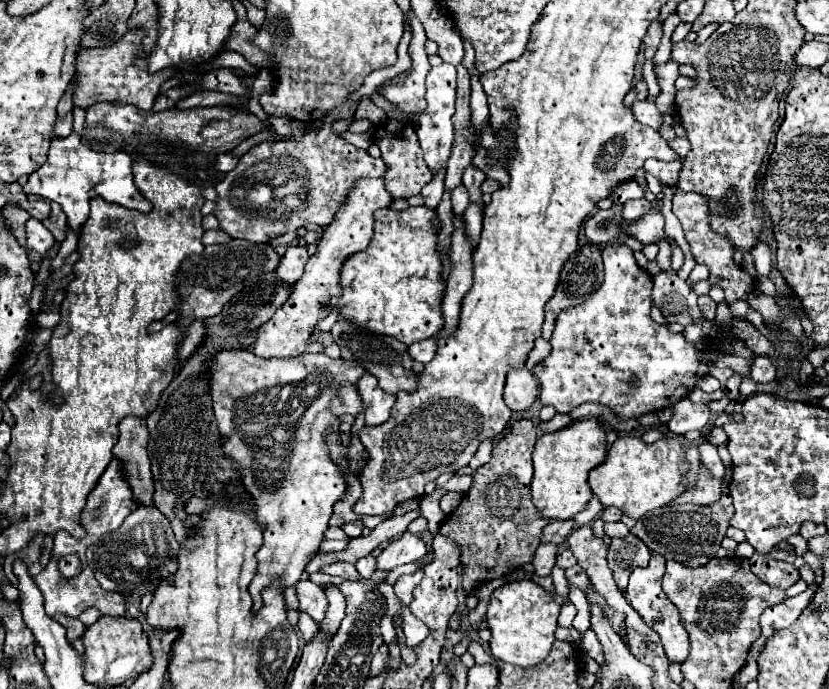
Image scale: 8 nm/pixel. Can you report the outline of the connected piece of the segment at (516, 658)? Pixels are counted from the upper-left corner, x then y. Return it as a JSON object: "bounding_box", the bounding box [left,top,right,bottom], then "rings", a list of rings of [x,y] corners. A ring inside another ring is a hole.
{"bounding_box":[487,579,561,667],"rings":[[[531,579],[505,583],[503,587],[495,589],[487,605],[487,625],[493,635],[489,641],[491,655],[519,667],[535,667],[543,663],[555,643],[553,633],[557,629],[559,609],[561,605],[555,603],[553,597]]]}

